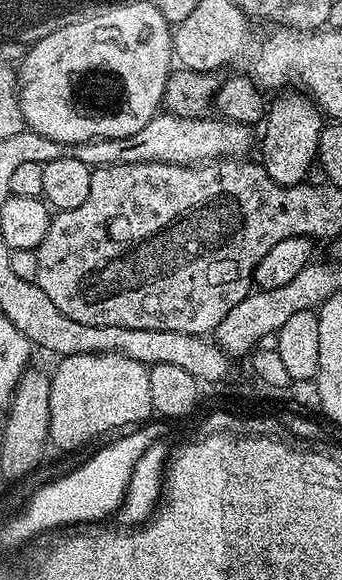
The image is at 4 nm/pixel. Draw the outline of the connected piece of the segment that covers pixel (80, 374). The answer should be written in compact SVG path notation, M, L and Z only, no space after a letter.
M91 352L65 356L57 364L60 365L57 366L56 373L51 373L49 382L48 439L52 444L56 443L60 448L80 448L87 440L92 440L103 432L143 425L153 415L148 368L142 362L134 362L113 352Z

